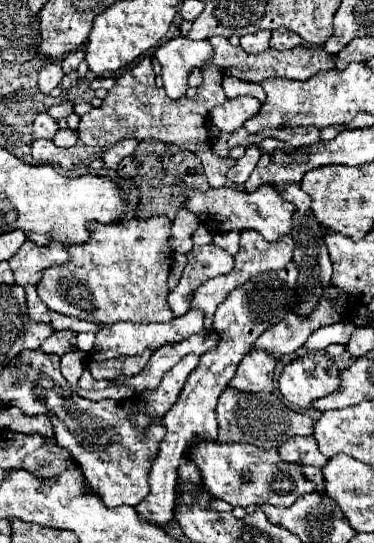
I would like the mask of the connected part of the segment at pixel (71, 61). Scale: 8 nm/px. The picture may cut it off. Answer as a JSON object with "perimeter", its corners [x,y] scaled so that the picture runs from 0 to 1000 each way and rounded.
{"perimeter":[[[214,88],[214,92],[203,92],[203,96],[187,96],[160,118],[166,118],[166,129],[182,136],[182,133],[193,133],[193,129],[203,129],[209,125],[209,118],[225,110],[225,103],[230,103],[230,96],[225,96],[225,88]]]}

